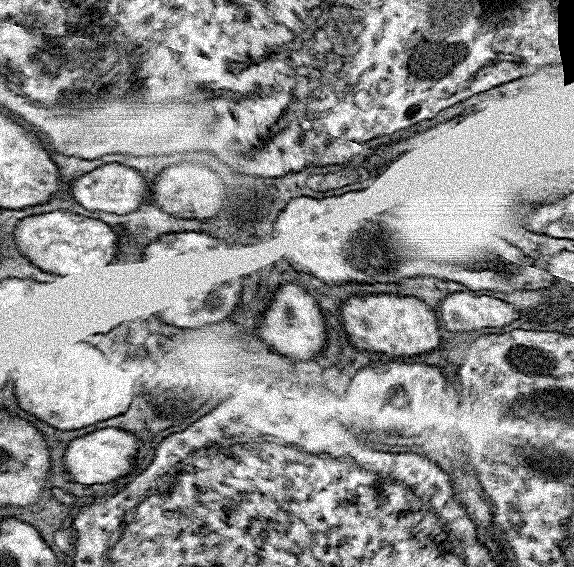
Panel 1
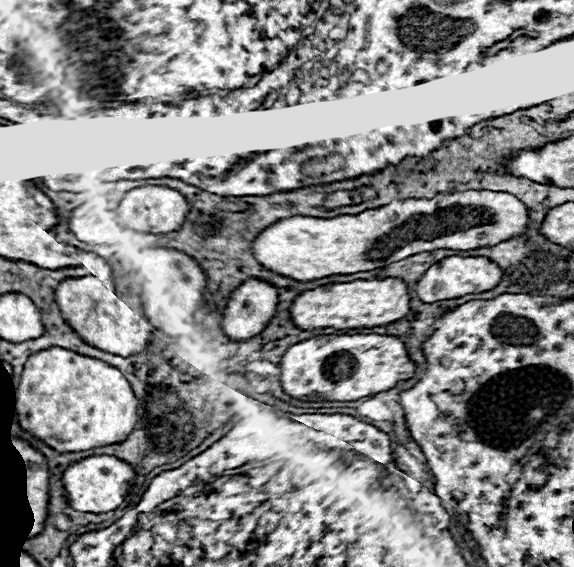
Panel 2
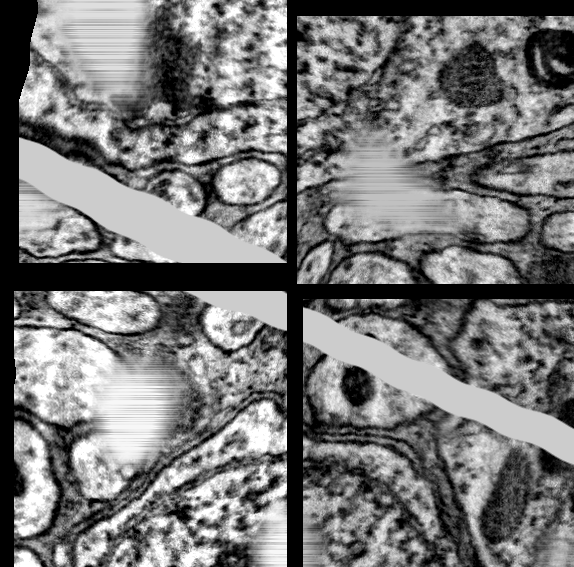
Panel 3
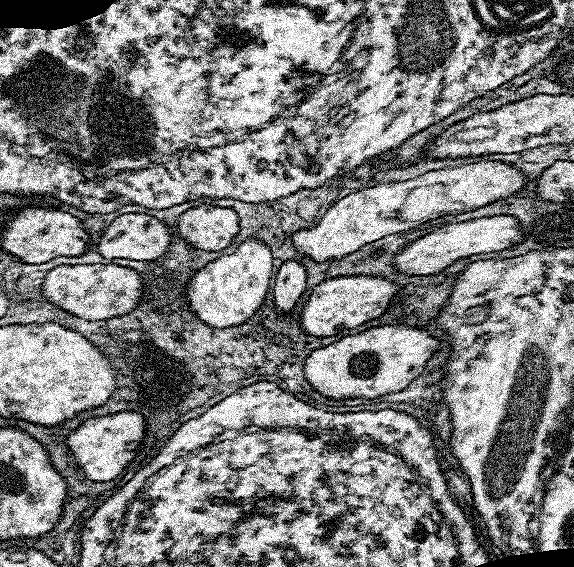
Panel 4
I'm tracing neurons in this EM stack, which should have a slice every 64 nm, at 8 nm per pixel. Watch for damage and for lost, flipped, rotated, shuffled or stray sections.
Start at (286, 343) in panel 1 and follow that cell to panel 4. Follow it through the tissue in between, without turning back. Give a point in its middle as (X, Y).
(292, 279)

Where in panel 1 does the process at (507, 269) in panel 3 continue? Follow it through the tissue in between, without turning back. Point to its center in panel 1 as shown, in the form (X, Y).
(462, 312)

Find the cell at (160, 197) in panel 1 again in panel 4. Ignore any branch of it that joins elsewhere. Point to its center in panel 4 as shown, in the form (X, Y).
(206, 227)

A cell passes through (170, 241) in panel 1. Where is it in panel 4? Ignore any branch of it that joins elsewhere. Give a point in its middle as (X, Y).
(231, 291)

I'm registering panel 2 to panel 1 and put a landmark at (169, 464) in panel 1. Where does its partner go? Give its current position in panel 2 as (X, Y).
(156, 502)

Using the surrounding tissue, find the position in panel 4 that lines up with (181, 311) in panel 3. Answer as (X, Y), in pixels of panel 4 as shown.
(159, 285)

